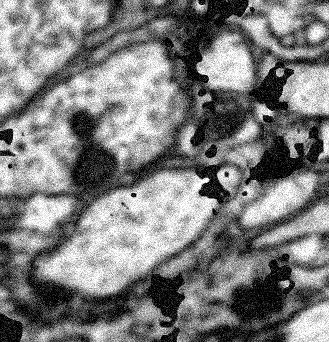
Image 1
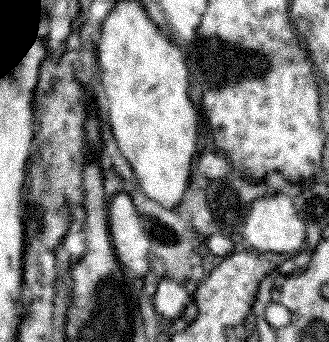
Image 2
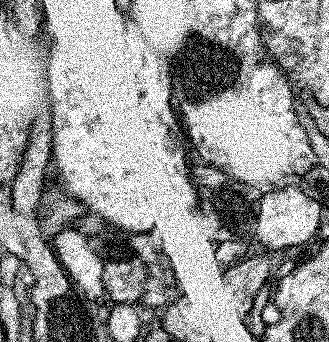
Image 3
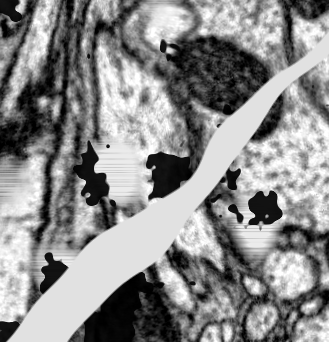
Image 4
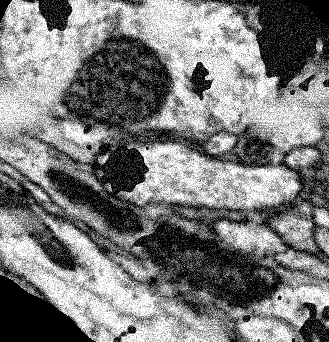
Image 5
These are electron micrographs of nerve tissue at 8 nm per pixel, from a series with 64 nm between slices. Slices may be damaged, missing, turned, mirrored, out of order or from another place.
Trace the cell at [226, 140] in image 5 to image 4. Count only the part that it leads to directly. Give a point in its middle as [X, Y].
[223, 209]

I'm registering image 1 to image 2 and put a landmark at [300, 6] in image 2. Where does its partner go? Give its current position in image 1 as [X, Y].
[12, 104]

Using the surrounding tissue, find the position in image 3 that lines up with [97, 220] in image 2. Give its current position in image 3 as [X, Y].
[40, 255]

